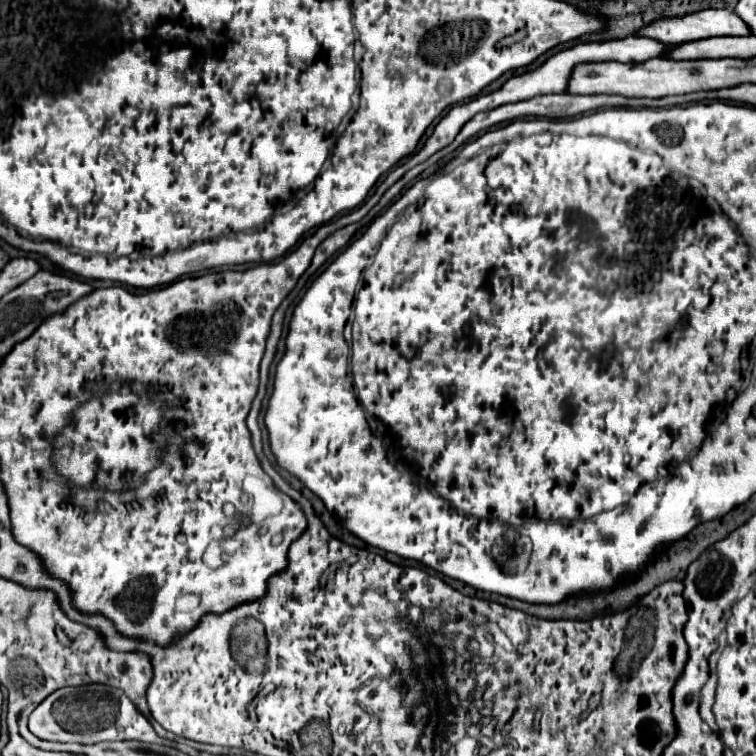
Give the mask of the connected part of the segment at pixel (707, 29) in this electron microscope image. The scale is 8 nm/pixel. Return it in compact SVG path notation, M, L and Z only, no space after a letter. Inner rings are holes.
M706 9L682 17L656 19L650 25L638 29L638 35L656 39L664 45L680 45L708 37L750 35L750 29L730 9Z

